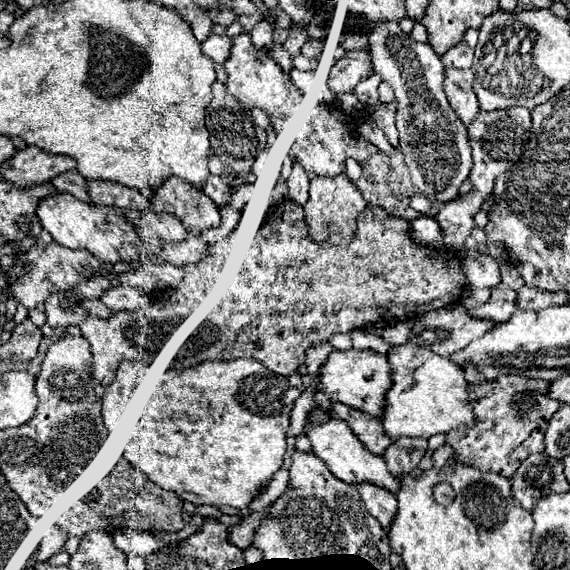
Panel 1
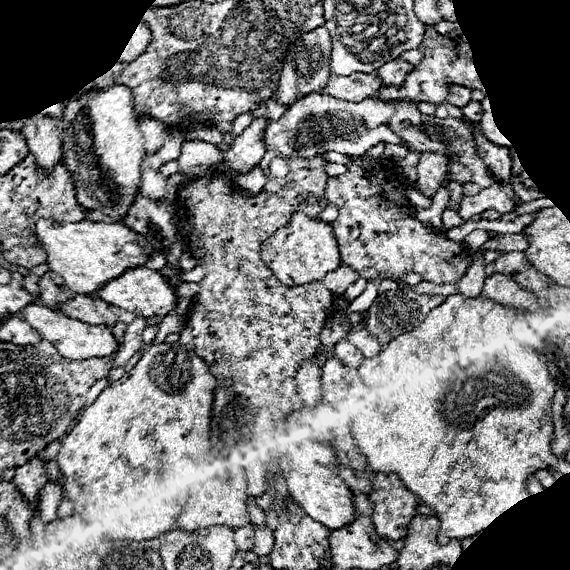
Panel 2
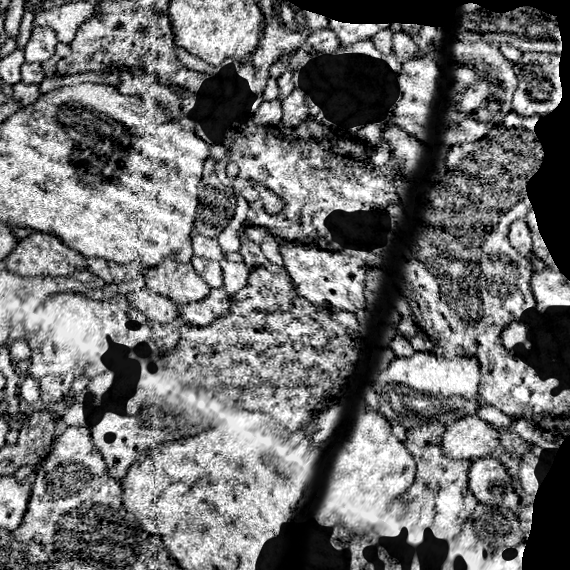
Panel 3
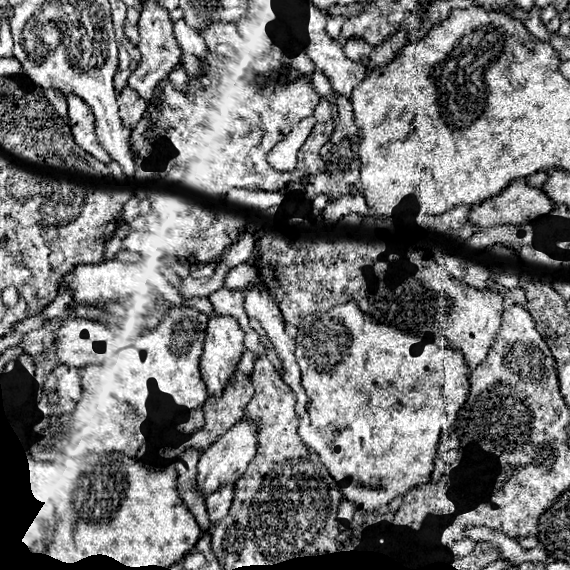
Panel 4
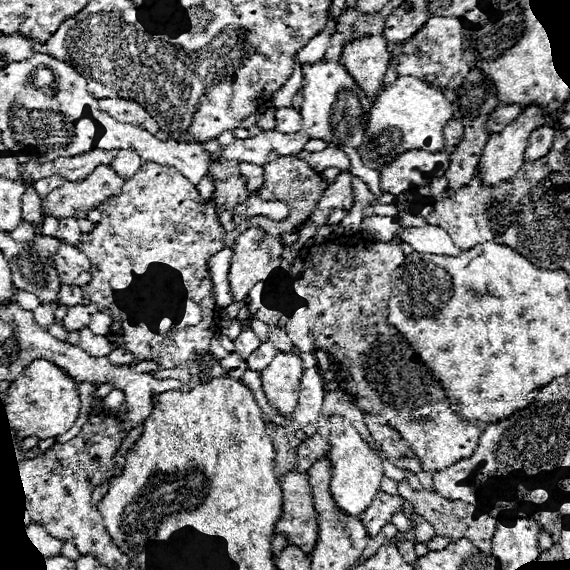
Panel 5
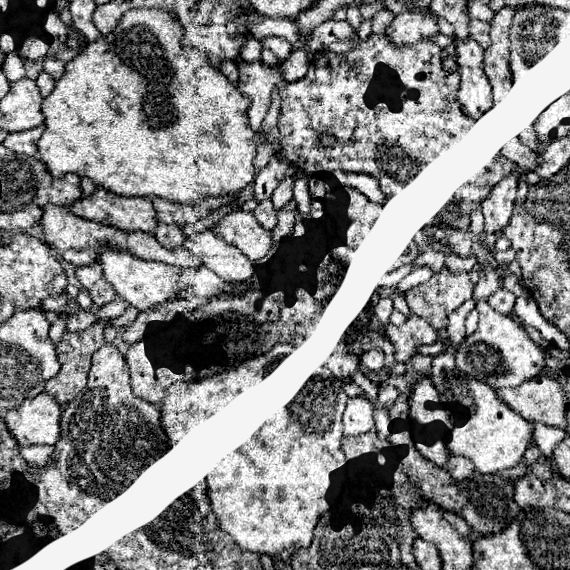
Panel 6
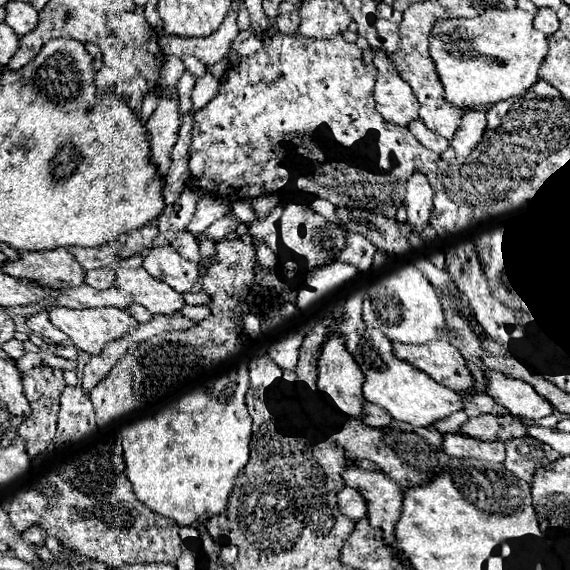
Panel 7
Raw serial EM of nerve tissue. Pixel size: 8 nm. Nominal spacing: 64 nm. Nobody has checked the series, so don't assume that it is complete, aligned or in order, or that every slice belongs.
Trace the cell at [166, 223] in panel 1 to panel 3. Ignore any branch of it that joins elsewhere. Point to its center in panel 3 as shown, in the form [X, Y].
[155, 307]

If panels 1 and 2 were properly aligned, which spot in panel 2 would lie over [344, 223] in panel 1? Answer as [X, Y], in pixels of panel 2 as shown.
[292, 243]

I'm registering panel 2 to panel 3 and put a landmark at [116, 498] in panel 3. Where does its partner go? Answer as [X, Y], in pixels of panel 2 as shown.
[158, 539]

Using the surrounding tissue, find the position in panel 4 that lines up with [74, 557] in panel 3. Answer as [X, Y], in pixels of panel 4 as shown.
[513, 442]

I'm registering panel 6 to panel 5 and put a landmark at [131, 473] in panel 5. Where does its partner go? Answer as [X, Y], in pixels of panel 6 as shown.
[185, 49]

